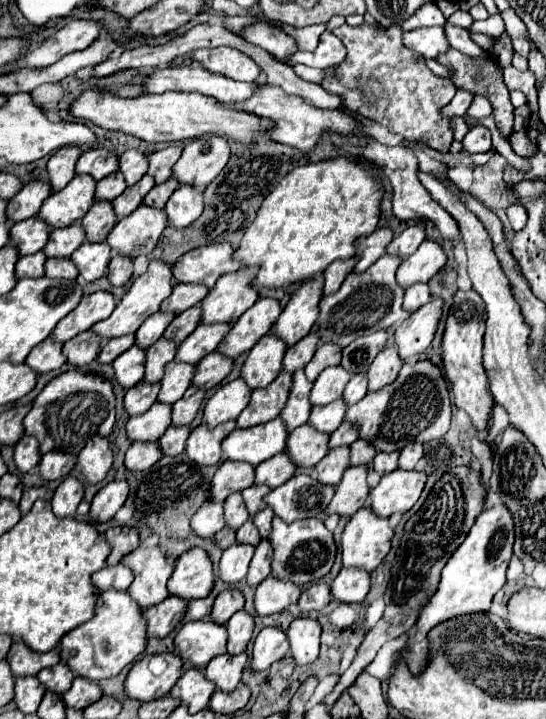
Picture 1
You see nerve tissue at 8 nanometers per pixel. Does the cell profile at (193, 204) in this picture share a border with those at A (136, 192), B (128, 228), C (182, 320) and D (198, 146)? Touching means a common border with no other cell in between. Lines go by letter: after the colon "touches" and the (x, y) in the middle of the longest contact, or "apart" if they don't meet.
A: apart
B: touches (166, 216)
C: apart
D: touches (191, 185)

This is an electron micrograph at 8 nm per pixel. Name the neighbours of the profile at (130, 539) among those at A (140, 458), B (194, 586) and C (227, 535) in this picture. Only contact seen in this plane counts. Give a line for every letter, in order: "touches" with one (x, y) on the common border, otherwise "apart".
A: apart
B: apart
C: apart

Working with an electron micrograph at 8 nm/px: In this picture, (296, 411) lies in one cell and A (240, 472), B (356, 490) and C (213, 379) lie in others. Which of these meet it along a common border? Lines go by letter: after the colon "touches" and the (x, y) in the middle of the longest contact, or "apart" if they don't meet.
A: apart
B: apart
C: apart

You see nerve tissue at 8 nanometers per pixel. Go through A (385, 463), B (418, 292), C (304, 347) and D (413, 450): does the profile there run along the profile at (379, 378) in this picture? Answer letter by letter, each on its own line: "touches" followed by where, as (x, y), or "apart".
A: apart
B: apart
C: apart
D: apart

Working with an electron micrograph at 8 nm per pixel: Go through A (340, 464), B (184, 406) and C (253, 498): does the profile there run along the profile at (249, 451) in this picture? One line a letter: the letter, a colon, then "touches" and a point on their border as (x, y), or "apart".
A: apart
B: apart
C: apart

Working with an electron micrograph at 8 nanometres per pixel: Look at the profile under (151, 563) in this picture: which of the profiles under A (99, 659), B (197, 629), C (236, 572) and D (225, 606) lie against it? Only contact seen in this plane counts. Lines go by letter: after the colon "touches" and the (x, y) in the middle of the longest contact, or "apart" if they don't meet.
A: touches (134, 600)
B: apart
C: apart
D: apart

